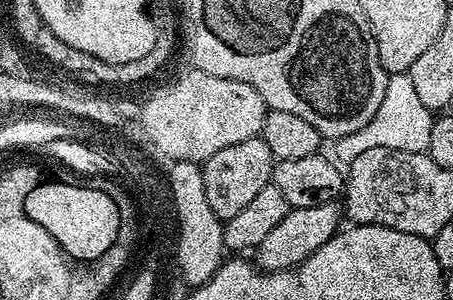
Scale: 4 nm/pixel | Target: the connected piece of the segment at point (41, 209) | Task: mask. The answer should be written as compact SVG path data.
M39 182L37 187L26 197L24 208L28 216L68 255L75 259L97 259L110 245L114 245L118 227L116 210L110 206L110 200L105 195L97 193L96 189L76 191L75 185L60 185L59 183Z

